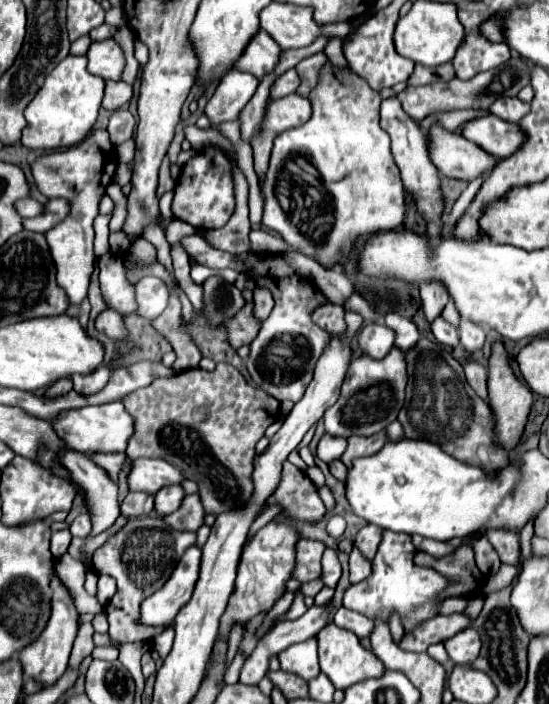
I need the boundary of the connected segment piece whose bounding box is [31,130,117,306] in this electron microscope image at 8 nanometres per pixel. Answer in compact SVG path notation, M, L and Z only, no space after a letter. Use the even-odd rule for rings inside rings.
M93 130L83 142L71 146L63 152L53 152L41 156L33 162L33 178L37 188L49 198L71 200L71 212L67 220L51 228L47 236L49 252L57 270L57 284L65 290L69 304L77 306L89 290L89 280L95 270L95 252L93 252L93 220L99 214L97 204L105 194L105 186L113 180L117 168L117 154L105 130Z

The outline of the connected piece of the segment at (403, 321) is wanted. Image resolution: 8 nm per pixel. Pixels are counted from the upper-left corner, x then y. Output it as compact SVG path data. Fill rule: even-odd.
M387 314L385 324L395 330L395 334L397 334L395 336L395 346L401 348L403 352L411 350L417 344L419 332L417 332L417 326L411 320L407 320L407 318L399 316L399 314Z

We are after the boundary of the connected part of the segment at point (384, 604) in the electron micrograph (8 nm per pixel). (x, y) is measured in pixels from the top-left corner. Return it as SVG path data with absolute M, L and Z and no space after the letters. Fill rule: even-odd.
M385 532L379 550L371 562L373 566L371 576L361 580L359 584L353 584L344 593L342 606L367 616L369 620L383 620L387 624L391 614L397 614L401 618L405 632L411 632L425 620L437 616L439 604L443 604L441 594L453 584L453 580L447 580L447 576L435 572L433 568L419 568L413 562L413 556L415 546L411 542L411 536Z

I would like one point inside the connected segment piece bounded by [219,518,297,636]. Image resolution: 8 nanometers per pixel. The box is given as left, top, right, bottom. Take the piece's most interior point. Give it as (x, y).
(266, 564)

